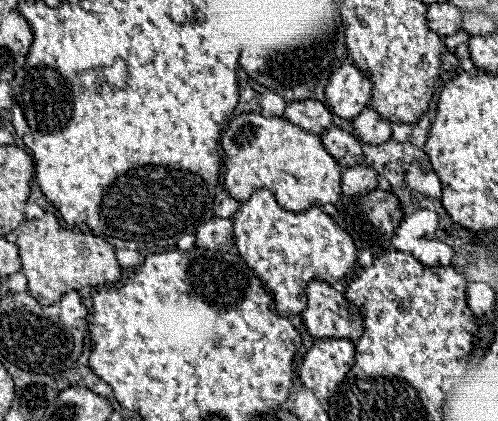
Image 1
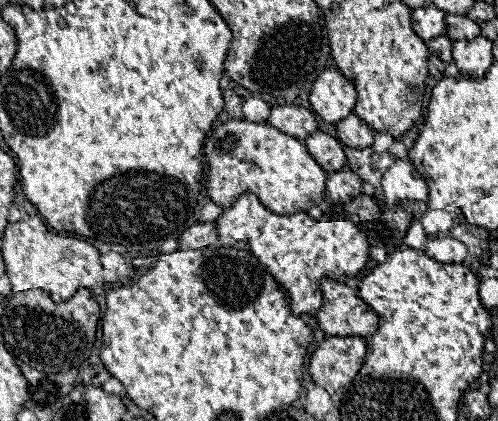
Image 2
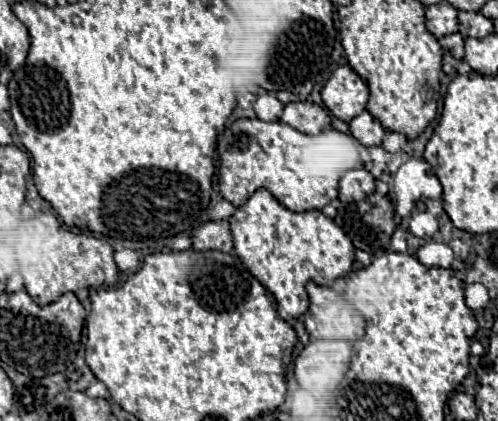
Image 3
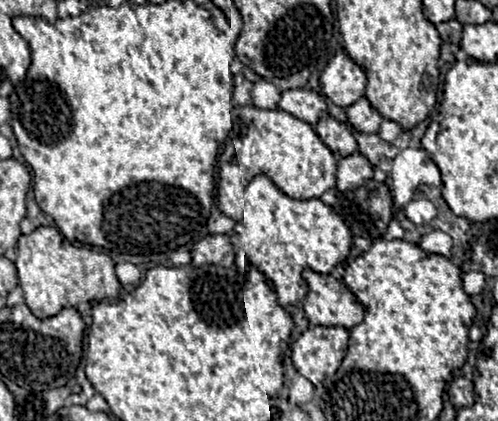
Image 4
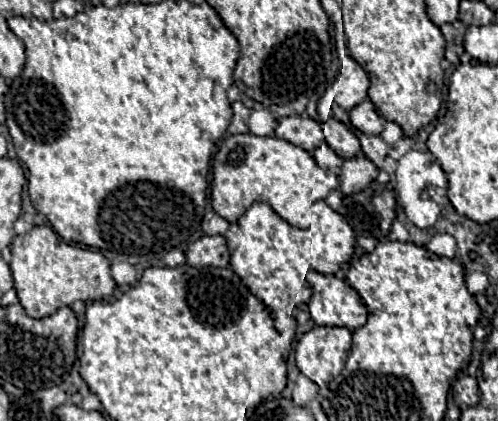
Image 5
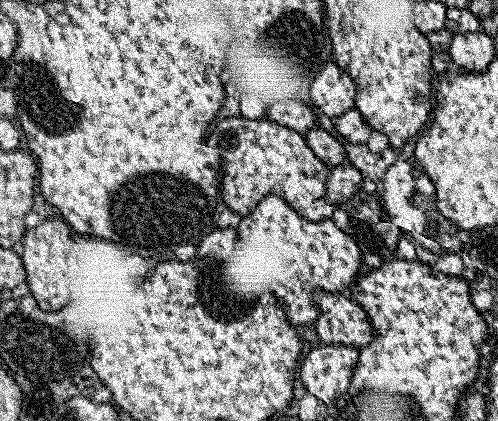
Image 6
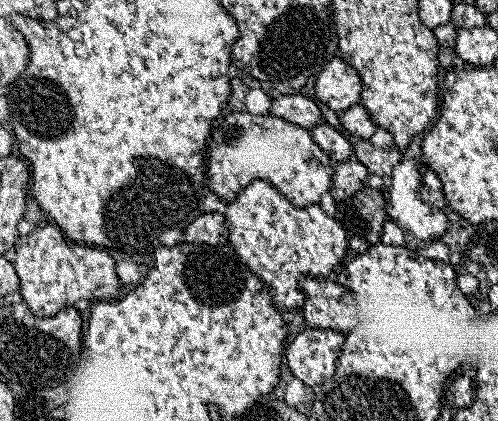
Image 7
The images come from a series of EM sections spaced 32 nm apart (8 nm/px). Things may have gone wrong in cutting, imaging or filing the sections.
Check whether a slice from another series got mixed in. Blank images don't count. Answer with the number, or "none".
none

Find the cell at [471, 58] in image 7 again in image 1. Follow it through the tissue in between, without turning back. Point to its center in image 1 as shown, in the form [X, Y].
[490, 53]

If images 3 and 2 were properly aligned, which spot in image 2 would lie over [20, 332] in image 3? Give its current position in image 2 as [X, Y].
[34, 329]

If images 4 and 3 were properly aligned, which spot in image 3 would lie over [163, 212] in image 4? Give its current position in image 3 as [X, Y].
[162, 198]

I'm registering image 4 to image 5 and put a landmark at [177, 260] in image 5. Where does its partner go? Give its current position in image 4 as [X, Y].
[181, 261]

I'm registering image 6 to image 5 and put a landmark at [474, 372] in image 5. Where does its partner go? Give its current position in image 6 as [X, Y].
[481, 390]

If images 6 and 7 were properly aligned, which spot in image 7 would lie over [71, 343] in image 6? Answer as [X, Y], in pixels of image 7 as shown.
[64, 349]

